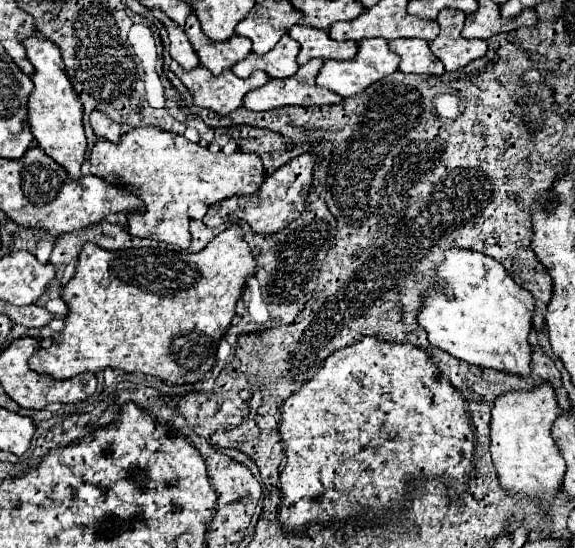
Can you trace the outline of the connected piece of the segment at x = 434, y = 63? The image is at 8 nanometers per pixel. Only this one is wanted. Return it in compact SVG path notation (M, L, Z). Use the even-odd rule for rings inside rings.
M397 38L389 40L389 48L401 56L399 70L401 72L411 72L411 74L433 74L441 76L445 68L441 62L433 56L425 40L419 38Z

